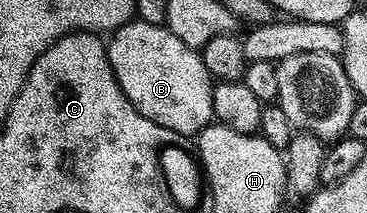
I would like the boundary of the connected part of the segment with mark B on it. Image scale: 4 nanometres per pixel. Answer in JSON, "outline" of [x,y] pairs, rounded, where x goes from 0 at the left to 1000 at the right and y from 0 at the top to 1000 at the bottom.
{"outline":[[[335,108],[292,188],[294,282],[311,362],[376,531],[496,643],[542,638],[580,573],[583,376],[550,286],[545,239],[485,192],[458,131],[425,108]]]}

